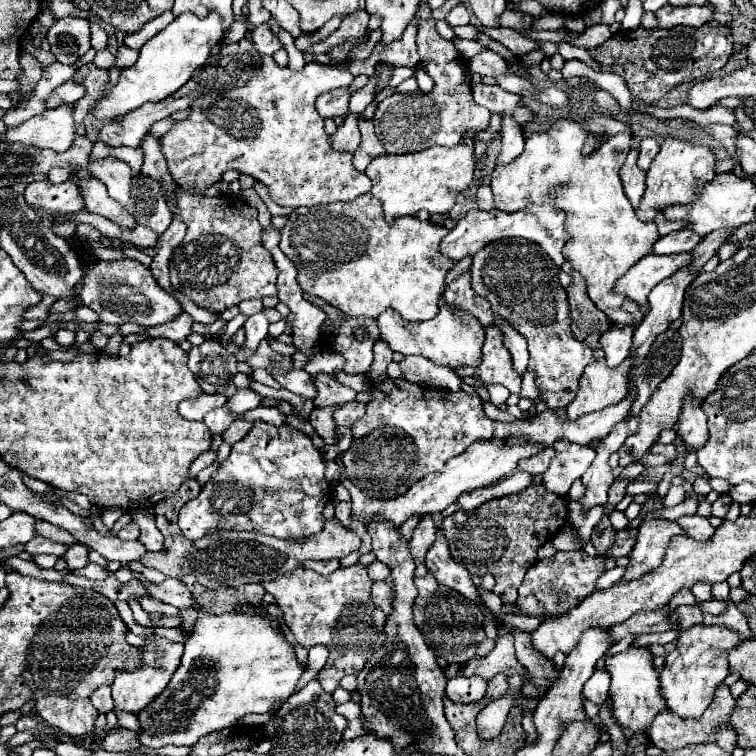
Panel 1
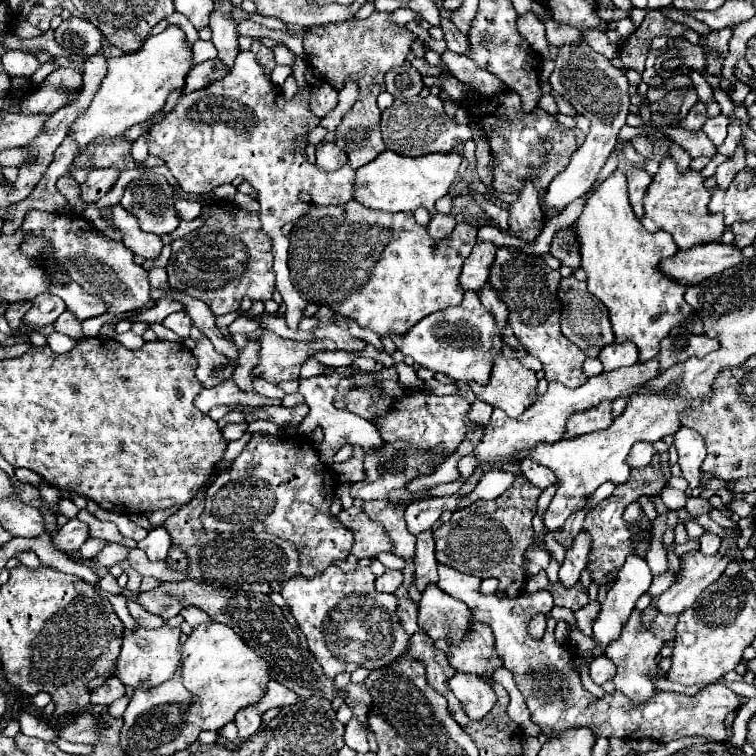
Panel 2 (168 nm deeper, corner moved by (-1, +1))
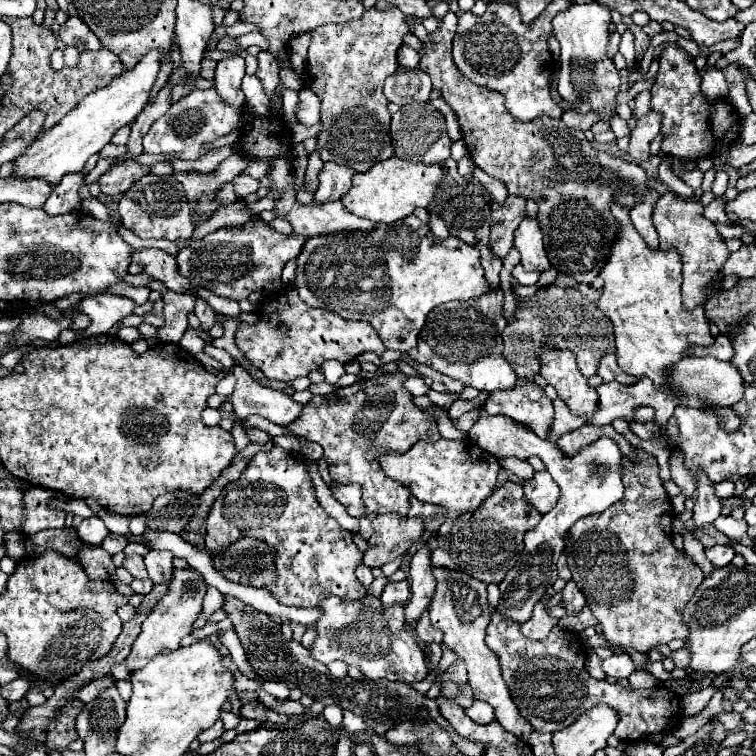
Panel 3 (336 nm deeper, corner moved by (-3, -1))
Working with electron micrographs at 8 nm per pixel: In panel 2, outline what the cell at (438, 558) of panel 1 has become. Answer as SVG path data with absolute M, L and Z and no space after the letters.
M439 565L439 583L437 585L445 593L449 593L451 597L463 601L473 611L473 617L477 621L491 627L493 637L495 637L495 649L497 649L497 655L503 659L503 667L513 673L517 689L525 697L527 709L531 711L531 719L541 727L541 731L547 737L559 737L561 733L565 733L569 729L587 727L587 729L591 729L595 733L595 737L623 737L623 739L625 737L629 737L629 739L647 737L647 739L653 739L653 741L659 741L659 743L669 743L669 741L677 741L677 739L683 739L683 737L707 737L713 743L725 743L727 741L729 729L727 729L725 719L727 719L729 713L739 711L741 703L739 703L739 695L733 693L725 683L707 685L695 697L687 697L687 695L681 695L681 693L659 691L655 697L645 701L645 705L637 705L637 707L633 707L631 701L623 693L605 695L603 699L595 699L589 691L583 689L577 671L571 669L571 657L573 657L571 649L555 643L553 631L555 631L557 621L553 617L547 619L545 635L541 639L533 639L529 635L529 631L527 631L527 625L535 615L539 615L539 613L547 615L553 609L551 593L543 589L543 591L537 591L533 595L529 595L529 593L523 595L521 593L517 599L509 599L509 597L499 599L495 595L481 595L479 593L479 583L481 583L481 579L475 577L475 575L465 575L465 573L457 571L457 569L449 569L449 565Z

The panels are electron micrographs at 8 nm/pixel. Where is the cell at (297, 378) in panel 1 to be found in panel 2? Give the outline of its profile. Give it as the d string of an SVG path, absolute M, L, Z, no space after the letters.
M335 371L331 375L319 375L319 377L309 377L309 379L299 379L299 393L305 397L305 405L309 407L309 415L301 421L299 426L299 435L309 436L313 429L319 425L323 427L323 441L319 445L319 457L325 465L331 465L333 463L333 455L343 447L343 443L349 443L349 445L355 445L359 443L363 447L363 451L369 451L369 449L379 449L381 447L381 437L375 429L375 425L371 421L365 421L349 411L341 411L341 409L335 409L333 407L333 397L337 393L337 383L339 379L347 377Z

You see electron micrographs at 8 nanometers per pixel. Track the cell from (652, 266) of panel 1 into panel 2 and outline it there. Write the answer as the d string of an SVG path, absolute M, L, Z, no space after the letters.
M725 243L697 245L687 251L677 251L673 257L661 261L659 271L677 283L693 285L737 265L741 259L741 251Z

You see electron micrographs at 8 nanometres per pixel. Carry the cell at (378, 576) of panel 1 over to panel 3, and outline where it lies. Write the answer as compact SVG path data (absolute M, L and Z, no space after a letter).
M397 581L397 583L387 583L381 595L383 605L395 605L395 603L407 603L409 601L409 583L407 581Z

